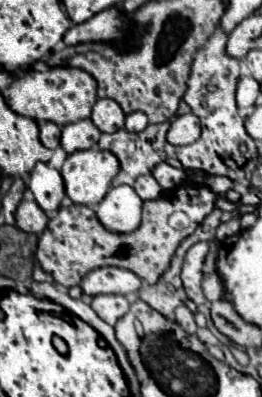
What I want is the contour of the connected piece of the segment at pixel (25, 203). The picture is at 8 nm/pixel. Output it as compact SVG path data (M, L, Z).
M22 200L16 208L16 226L24 232L40 234L44 232L44 226L48 224L46 214L40 210L40 206L34 200Z

